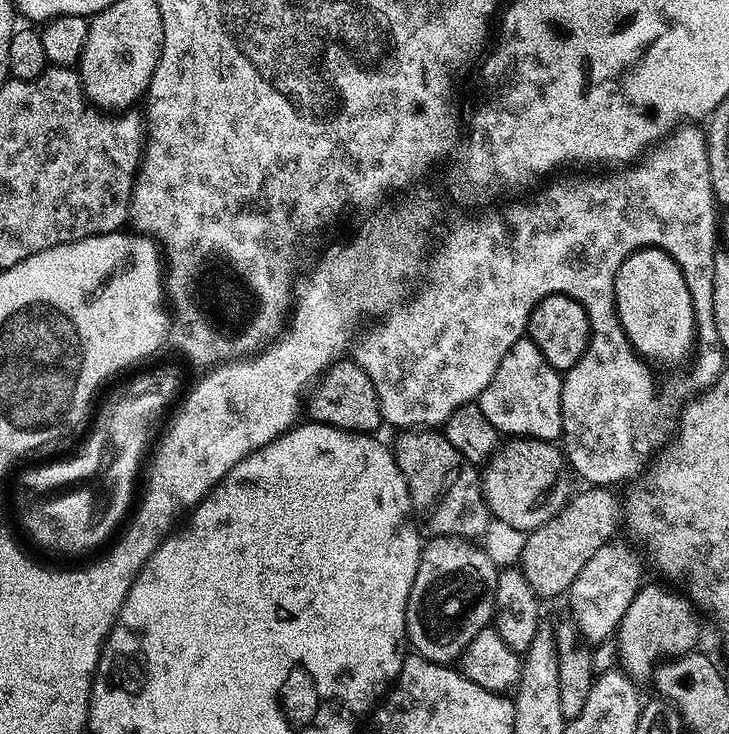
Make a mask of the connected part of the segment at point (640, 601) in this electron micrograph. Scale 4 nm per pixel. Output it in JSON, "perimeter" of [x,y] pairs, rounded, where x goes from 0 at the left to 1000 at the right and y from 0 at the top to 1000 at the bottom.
{"perimeter":[[[885,794],[872,808],[870,820],[864,820],[864,831],[859,831],[842,871],[848,884],[849,909],[861,917],[868,929],[893,928],[907,902],[916,902],[929,894],[941,894],[956,887],[959,877],[955,876],[960,872],[960,850],[955,846],[957,834],[940,811],[931,811],[914,801],[904,801],[900,796]]]}

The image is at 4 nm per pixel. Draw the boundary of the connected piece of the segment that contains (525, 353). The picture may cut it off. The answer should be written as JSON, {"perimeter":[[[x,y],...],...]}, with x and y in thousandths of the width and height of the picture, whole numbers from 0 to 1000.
{"perimeter":[[[715,460],[694,477],[672,526],[661,531],[656,549],[661,564],[697,597],[767,601],[771,594],[771,526],[770,508],[743,488],[743,480],[733,466]]]}

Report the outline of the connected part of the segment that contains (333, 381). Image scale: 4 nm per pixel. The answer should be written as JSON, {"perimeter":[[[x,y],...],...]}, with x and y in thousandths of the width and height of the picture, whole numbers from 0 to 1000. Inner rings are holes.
{"perimeter":[[[487,489],[460,490],[427,525],[420,540],[420,567],[429,578],[458,580],[476,589],[514,590],[514,583],[524,578],[524,568],[519,537],[513,531],[513,520],[508,520],[508,510],[502,510],[502,504],[497,504]]]}

